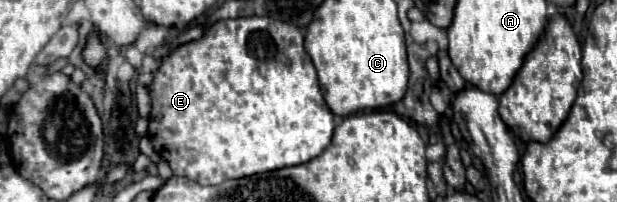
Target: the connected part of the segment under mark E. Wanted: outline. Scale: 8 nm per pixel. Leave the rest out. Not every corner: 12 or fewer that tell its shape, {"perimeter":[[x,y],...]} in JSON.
{"perimeter":[[220,20],[150,86],[198,184],[304,164],[334,116],[298,26]]}

